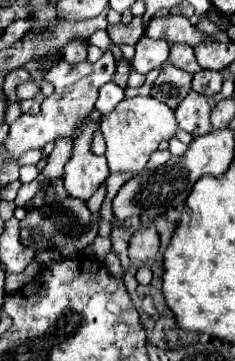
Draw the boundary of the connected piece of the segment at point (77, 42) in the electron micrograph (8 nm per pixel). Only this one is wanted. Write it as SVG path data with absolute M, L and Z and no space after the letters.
M72 38L64 48L62 48L64 60L66 62L82 62L86 60L86 44L84 38Z

